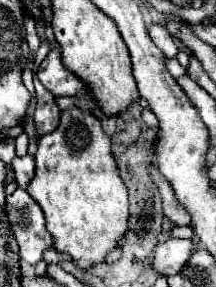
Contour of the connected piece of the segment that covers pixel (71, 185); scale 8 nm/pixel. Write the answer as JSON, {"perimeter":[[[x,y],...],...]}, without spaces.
{"perimeter":[[[73,108],[63,114],[61,124],[53,134],[45,134],[39,138],[37,146],[37,170],[27,192],[45,214],[45,226],[53,238],[55,252],[69,256],[79,268],[89,270],[91,266],[105,262],[107,252],[117,248],[119,240],[127,232],[129,222],[127,188],[119,176],[119,168],[111,154],[109,136],[103,132],[101,122],[93,114],[83,114],[81,110]]]}

